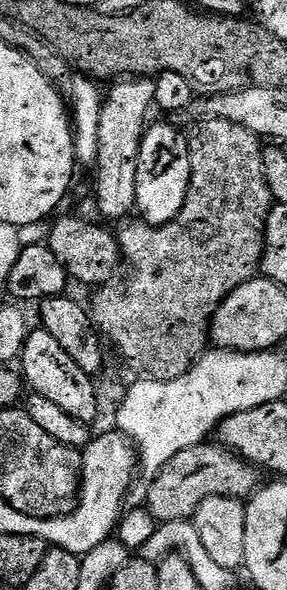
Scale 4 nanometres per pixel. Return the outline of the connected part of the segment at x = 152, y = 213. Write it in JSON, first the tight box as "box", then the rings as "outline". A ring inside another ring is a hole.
{"box":[137,123,191,228],"outline":[[[152,123],[143,133],[141,154],[137,158],[137,202],[138,215],[146,224],[158,228],[173,222],[185,206],[185,198],[191,181],[191,146],[186,135],[183,136],[171,124]]]}

